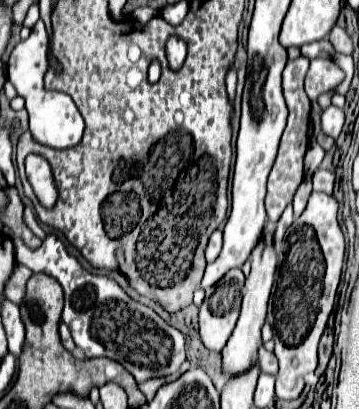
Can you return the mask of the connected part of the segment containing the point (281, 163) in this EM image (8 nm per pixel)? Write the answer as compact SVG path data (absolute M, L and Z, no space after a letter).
M298 56L296 60L288 62L282 74L282 90L284 90L284 100L288 106L288 124L284 128L282 140L280 140L280 148L278 148L278 156L274 160L272 172L268 176L268 194L266 194L266 210L268 210L268 222L270 226L278 222L278 218L282 216L284 208L292 202L292 196L296 192L296 188L300 186L302 178L304 178L304 154L308 150L308 124L310 124L310 100L304 92L304 76L308 72L308 64L310 60L304 56Z

